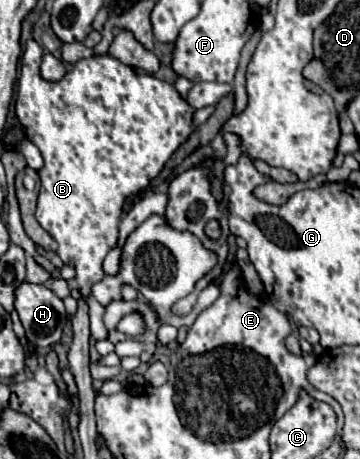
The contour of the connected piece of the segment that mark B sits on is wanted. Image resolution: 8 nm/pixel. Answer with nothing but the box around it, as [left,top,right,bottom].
[16,40,195,340]

